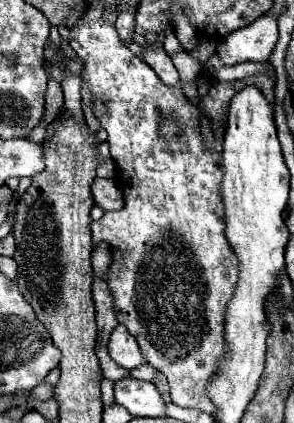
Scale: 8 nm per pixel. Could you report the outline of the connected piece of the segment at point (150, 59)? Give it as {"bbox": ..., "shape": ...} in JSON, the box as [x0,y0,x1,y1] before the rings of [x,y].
{"bbox":[143,45,179,85],"shape":[[[143,45],[143,59],[145,59],[145,63],[149,63],[157,71],[157,75],[163,79],[163,83],[167,83],[167,85],[179,83],[179,73],[163,47]]]}

